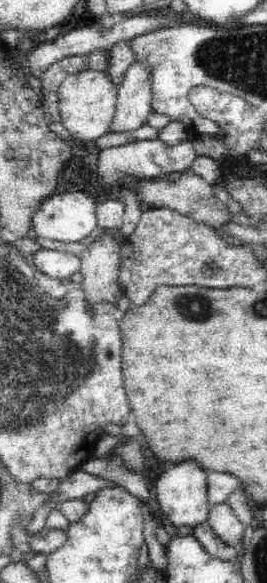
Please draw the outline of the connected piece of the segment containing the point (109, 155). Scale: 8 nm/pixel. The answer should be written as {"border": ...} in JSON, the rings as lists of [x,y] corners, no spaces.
{"border":[[[158,140],[137,141],[137,143],[127,143],[120,147],[101,150],[95,170],[102,184],[106,183],[113,186],[117,181],[121,181],[121,179],[125,179],[129,175],[135,175],[135,177],[140,179],[150,179],[157,177],[165,178],[173,171],[182,173],[185,170],[189,170],[197,156],[193,143],[188,140],[181,141],[181,143],[171,147]]]}

